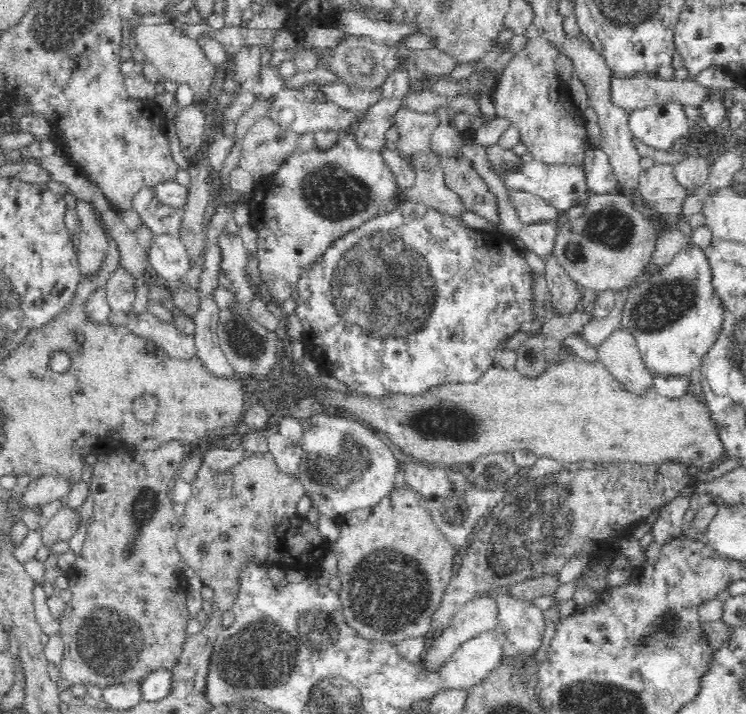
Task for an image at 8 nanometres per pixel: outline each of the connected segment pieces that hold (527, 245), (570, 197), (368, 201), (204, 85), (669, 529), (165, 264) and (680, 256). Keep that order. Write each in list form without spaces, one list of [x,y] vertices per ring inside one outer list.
[[[536,222],[523,225],[521,231],[512,239],[521,249],[536,254],[544,262],[553,255],[557,222]]]
[[[525,158],[515,166],[514,172],[501,176],[506,185],[514,191],[526,191],[544,198],[551,206],[559,210],[568,210],[576,205],[577,200],[584,200],[591,194],[586,179],[586,165],[580,163],[542,163]]]
[[[340,136],[337,140],[337,144],[328,148],[328,150],[322,150],[315,148],[313,150],[298,150],[296,147],[289,156],[287,156],[279,165],[276,174],[269,179],[258,184],[257,189],[252,194],[251,201],[252,207],[252,226],[258,231],[258,242],[256,242],[256,248],[258,248],[258,270],[260,270],[260,280],[262,280],[263,286],[266,290],[267,297],[274,300],[276,304],[280,306],[292,296],[295,288],[295,282],[300,280],[300,274],[302,270],[306,270],[306,266],[314,264],[318,258],[322,258],[323,250],[330,246],[330,242],[334,242],[338,236],[355,230],[360,224],[365,221],[373,219],[380,212],[384,211],[385,204],[390,204],[391,200],[395,200],[397,196],[396,180],[392,170],[386,165],[384,158],[381,156],[381,152],[378,150],[370,149],[370,147],[358,145],[358,141],[354,137]]]
[[[171,23],[165,24],[138,24],[132,28],[132,38],[137,48],[144,52],[145,60],[157,68],[165,79],[176,83],[188,83],[194,94],[195,104],[200,104],[206,93],[210,92],[213,72],[216,68],[203,53],[197,40],[184,36]]]
[[[692,485],[686,486],[673,501],[670,501],[660,509],[658,518],[651,529],[651,534],[658,544],[665,545],[672,539],[682,536],[685,524],[684,515],[689,508],[692,489]]]
[[[156,235],[147,251],[148,259],[157,275],[169,283],[181,282],[191,271],[191,257],[178,236]]]
[[[683,232],[690,241],[674,256],[674,260],[661,267],[655,275],[629,293],[622,311],[620,324],[637,339],[638,350],[648,370],[666,375],[689,376],[695,368],[699,368],[703,357],[710,352],[721,338],[724,323],[724,301],[714,289],[713,268],[704,250],[691,241],[690,232]]]

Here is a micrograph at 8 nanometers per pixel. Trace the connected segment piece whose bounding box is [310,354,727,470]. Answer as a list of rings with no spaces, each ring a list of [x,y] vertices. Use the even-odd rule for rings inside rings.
[[[566,354],[550,363],[542,375],[533,379],[522,376],[516,369],[493,365],[476,382],[434,386],[434,389],[416,396],[392,394],[386,398],[374,398],[349,389],[346,393],[340,393],[320,385],[310,391],[316,402],[326,407],[342,407],[353,418],[364,420],[371,428],[378,428],[381,436],[386,436],[392,444],[399,446],[404,454],[436,466],[460,468],[473,461],[481,463],[488,460],[493,452],[508,452],[508,448],[532,450],[534,454],[554,456],[568,462],[626,461],[647,465],[676,462],[696,466],[699,470],[711,468],[727,455],[718,425],[705,399],[698,400],[689,390],[677,397],[661,395],[652,382],[644,392],[632,393],[599,360],[587,361]]]

